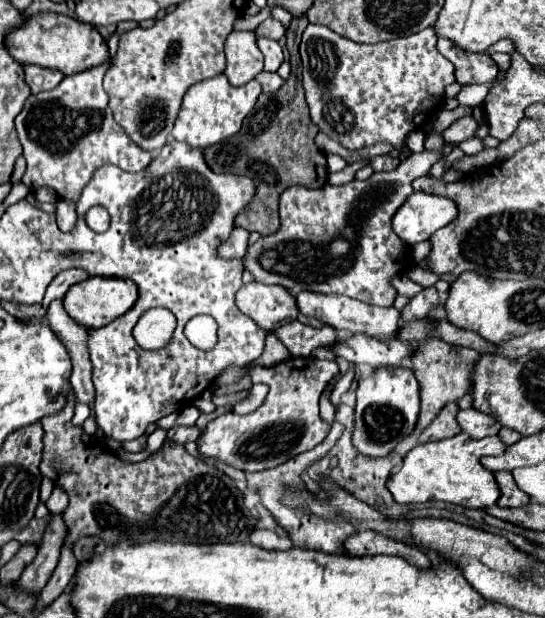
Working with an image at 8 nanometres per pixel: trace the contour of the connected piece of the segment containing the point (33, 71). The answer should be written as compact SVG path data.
M24 66L24 72L26 72L26 82L28 82L32 94L42 92L42 90L52 90L64 78L62 72L48 70L48 68L42 68L42 66Z

